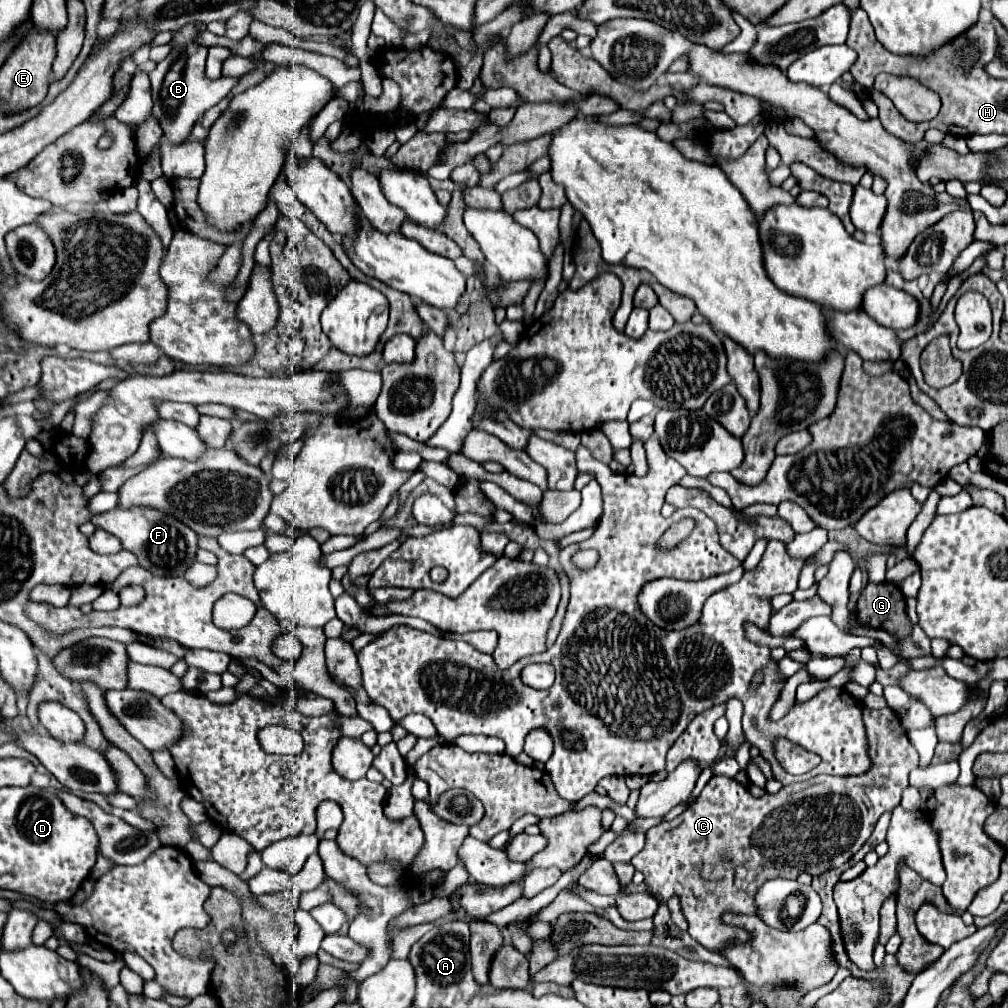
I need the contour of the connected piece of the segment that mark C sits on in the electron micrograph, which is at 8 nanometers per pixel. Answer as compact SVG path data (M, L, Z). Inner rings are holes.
M863 707L863 723L867 735L867 755L871 759L869 771L855 777L815 777L811 781L793 783L783 787L779 793L753 797L751 791L731 777L711 777L703 787L697 801L675 821L659 823L649 829L647 845L639 851L631 865L645 875L645 885L661 897L665 903L671 895L679 895L683 915L689 923L689 935L709 951L723 949L729 941L749 941L749 935L741 929L723 925L721 913L735 911L745 915L753 913L753 893L765 883L765 879L785 877L797 879L799 873L821 875L833 867L847 863L871 837L877 819L899 805L901 793L907 787L907 775L919 765L919 755L909 743L905 731L899 727L899 717L891 709L869 709ZM717 849L733 849L729 855Z

